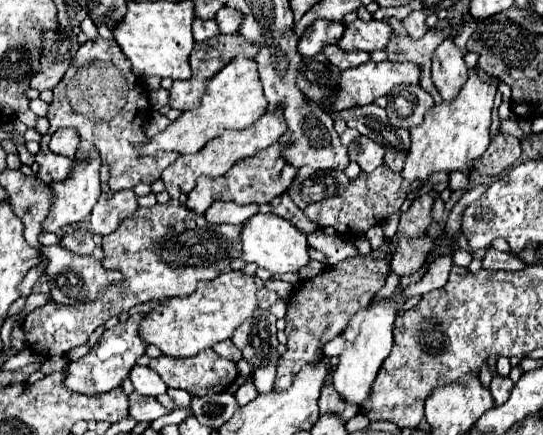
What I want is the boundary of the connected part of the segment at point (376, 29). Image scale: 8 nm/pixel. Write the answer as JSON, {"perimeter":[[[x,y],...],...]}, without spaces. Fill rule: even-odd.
{"perimeter":[[[353,21],[347,25],[341,41],[337,43],[343,51],[377,51],[385,49],[393,37],[393,29],[385,21]]]}

